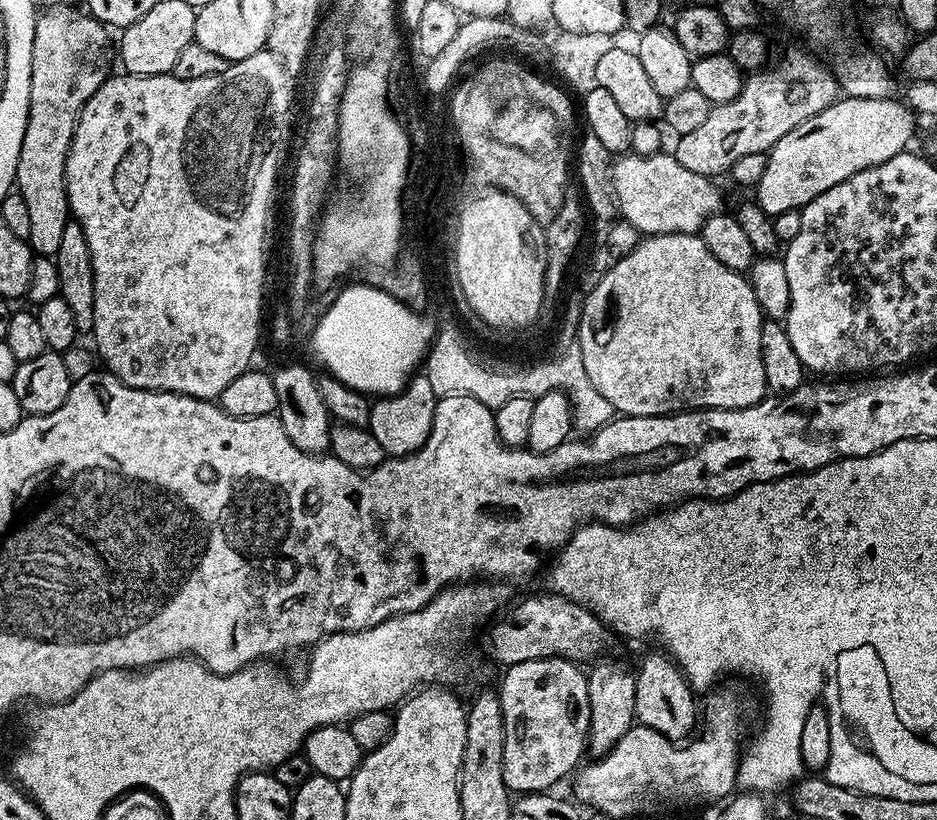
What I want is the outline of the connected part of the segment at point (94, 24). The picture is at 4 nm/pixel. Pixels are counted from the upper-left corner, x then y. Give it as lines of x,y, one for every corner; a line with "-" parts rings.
56,4
39,13
34,26
30,106
22,150
18,154
15,187
26,198
30,213
28,243
35,255
55,257
62,230
70,223
64,175
76,119
84,103
108,79
108,32
95,16
68,4

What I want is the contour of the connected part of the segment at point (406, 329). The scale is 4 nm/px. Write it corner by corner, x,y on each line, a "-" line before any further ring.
357,282
357,284
346,287
335,298
332,306
329,309
326,308
323,311
322,317
310,337
310,344
312,344
312,348
317,358
326,366
325,371
329,375
338,378
338,380
342,381
344,385
348,385
352,389
358,389
359,392
363,392
368,396
379,396
383,398
385,396
396,395
401,391
401,389
405,387
405,385
408,384
408,381
411,380
412,376
415,375
415,372
417,371
416,366
419,364
419,362
421,365
421,362
427,355
428,349
431,347
432,342
435,340
438,332
438,327
436,328
436,324
429,314
430,313
428,312
423,314
415,312
401,304
394,297
386,294
386,292
380,291
374,287
370,287
363,282

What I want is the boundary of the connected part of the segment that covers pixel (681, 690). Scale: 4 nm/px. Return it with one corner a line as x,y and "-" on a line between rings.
663,651
652,652
640,664
640,672
635,673
636,693
634,694
634,710
636,711
635,723
641,728
649,728
650,730
658,730
658,734
662,734
667,740
675,740
684,742
693,735
692,727
698,724
698,704
696,708
696,700
694,689
688,683
688,677
681,672
675,660

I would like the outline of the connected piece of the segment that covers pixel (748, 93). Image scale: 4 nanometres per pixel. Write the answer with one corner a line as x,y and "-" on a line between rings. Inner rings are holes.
792,48
774,64
751,73
733,100
713,106
702,126
675,141
674,155
686,170
709,178
731,173
738,158
767,152
782,134
790,134
794,126
806,122
806,118
814,118
814,114
826,110
837,100
838,85
833,69
806,49

